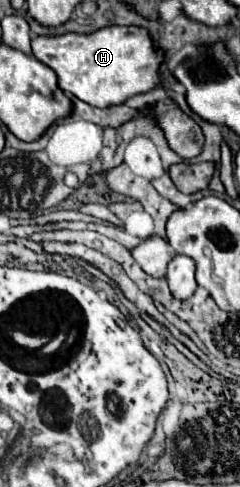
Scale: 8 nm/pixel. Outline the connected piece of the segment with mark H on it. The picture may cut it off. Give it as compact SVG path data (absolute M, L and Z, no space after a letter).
M103 27L89 35L65 33L57 37L33 37L33 57L51 67L57 75L57 85L63 93L69 93L93 107L121 105L133 95L141 95L161 85L159 63L163 51L153 49L151 37L141 27Z

